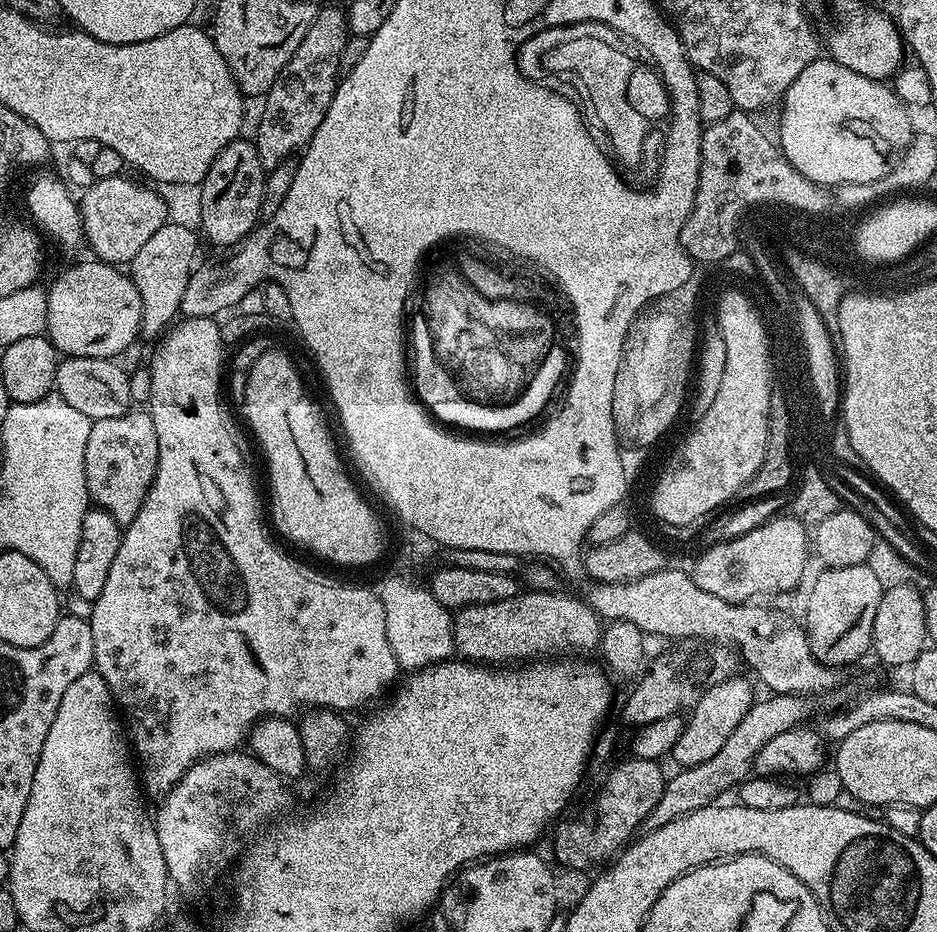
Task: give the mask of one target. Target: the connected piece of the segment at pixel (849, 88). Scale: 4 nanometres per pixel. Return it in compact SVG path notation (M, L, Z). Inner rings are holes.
M817 58L814 62L810 62L810 66L806 66L806 70L802 70L802 74L798 74L798 78L794 78L794 82L785 90L779 108L780 136L778 135L778 143L780 151L783 152L784 157L788 159L800 173L807 176L810 182L821 186L861 184L862 182L883 180L885 176L891 174L893 166L900 161L900 157L903 156L914 136L914 131L912 132L912 120L908 117L908 115L910 115L908 105L903 104L903 102L896 97L895 91L893 91L885 81L871 80L862 74L854 74L854 70L842 66L837 60L831 58Z

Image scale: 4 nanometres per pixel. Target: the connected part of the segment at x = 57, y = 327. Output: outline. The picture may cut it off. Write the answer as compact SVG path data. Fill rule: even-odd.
M87 258L81 264L76 264L73 268L68 268L52 285L47 285L46 291L48 296L48 325L46 335L51 340L52 345L56 347L57 353L65 357L81 356L82 358L109 358L119 357L119 352L124 352L140 336L140 319L142 318L142 298L138 294L138 286L134 286L131 275L127 271L121 270L115 264L106 264L102 260Z

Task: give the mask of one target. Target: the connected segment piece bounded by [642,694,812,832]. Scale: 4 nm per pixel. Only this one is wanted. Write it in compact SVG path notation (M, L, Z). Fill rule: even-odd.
M772 694L767 698L769 700L757 699L752 704L742 718L742 722L734 726L730 738L726 738L722 750L714 754L714 758L702 762L702 766L690 766L673 771L673 776L671 773L665 779L662 798L658 798L654 810L650 810L650 814L646 814L644 819L642 825L644 832L658 830L666 826L666 822L674 822L674 818L682 818L682 814L694 814L694 810L709 808L721 798L727 797L724 795L731 788L733 791L740 781L748 779L753 771L754 758L758 758L758 750L762 750L762 746L766 746L766 742L770 742L770 738L774 738L777 734L803 725L807 721L804 719L812 712L812 704L808 701L811 699L804 694L798 696Z

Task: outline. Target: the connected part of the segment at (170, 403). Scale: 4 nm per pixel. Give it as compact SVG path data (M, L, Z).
M210 316L181 319L156 346L150 365L150 396L147 397L146 408L152 413L154 434L158 434L158 466L146 502L142 502L142 510L138 510L134 522L123 529L118 555L114 557L114 562L110 562L106 586L102 594L91 601L92 616L88 625L94 634L94 668L107 682L112 698L126 721L126 732L138 761L138 776L143 791L149 797L162 798L183 778L190 766L205 756L237 751L247 741L248 733L256 721L267 720L269 716L292 718L295 712L300 714L305 710L331 710L349 714L355 708L364 708L374 703L384 691L387 693L397 683L396 672L399 673L401 667L386 638L386 614L382 611L382 602L371 587L359 588L356 584L334 584L324 580L322 573L287 556L268 537L269 529L266 524L264 529L260 521L260 504L256 501L256 488L252 485L248 464L228 429L224 404L220 401L220 375L224 368L226 372L226 345L220 333L220 324Z

